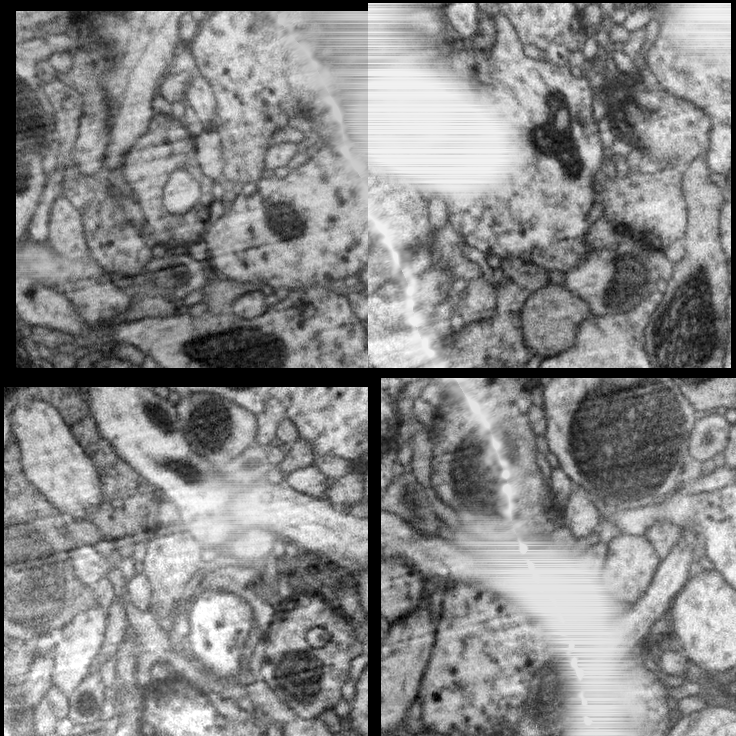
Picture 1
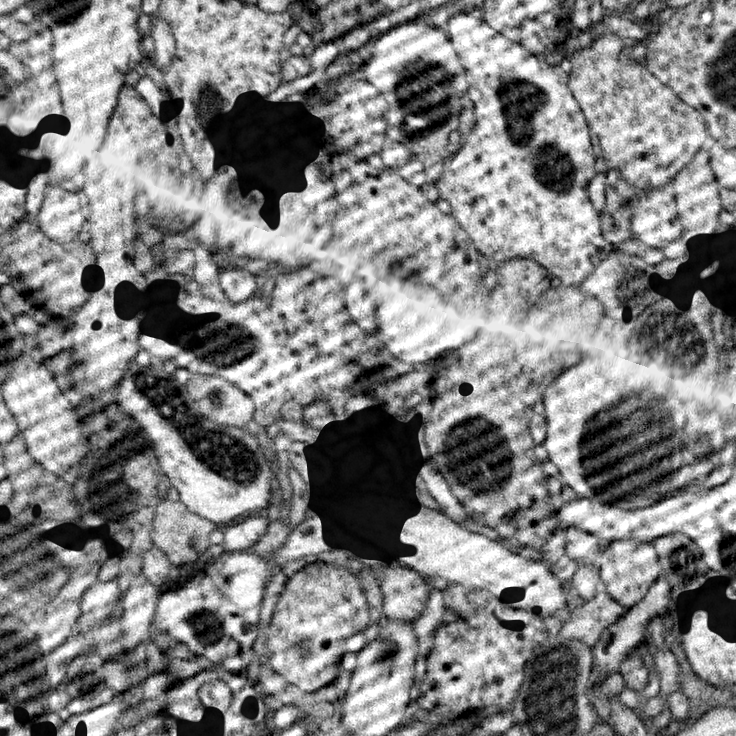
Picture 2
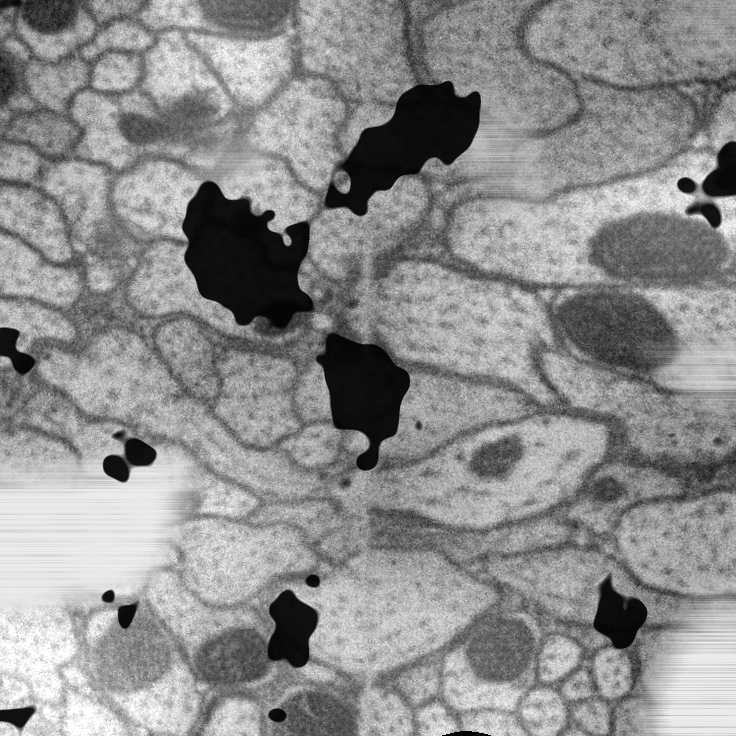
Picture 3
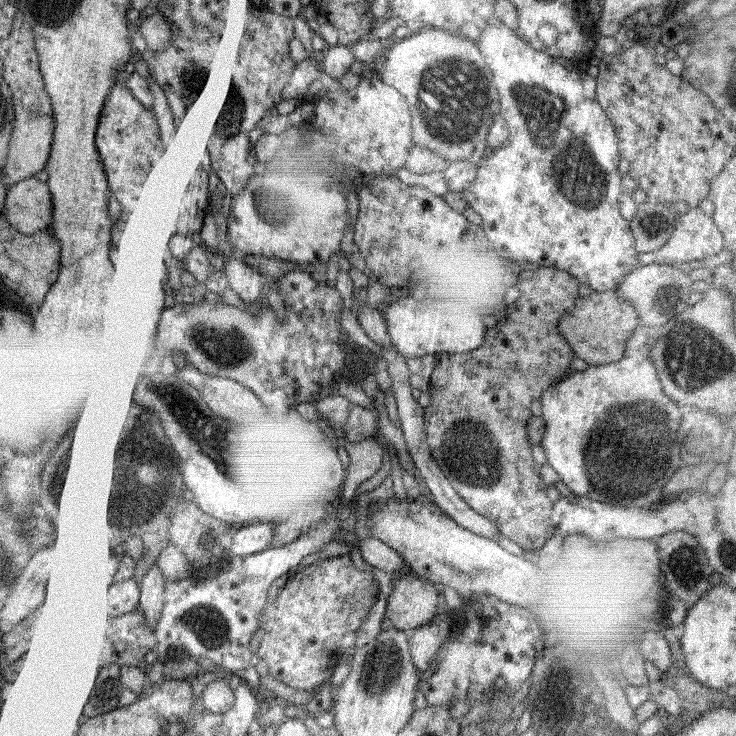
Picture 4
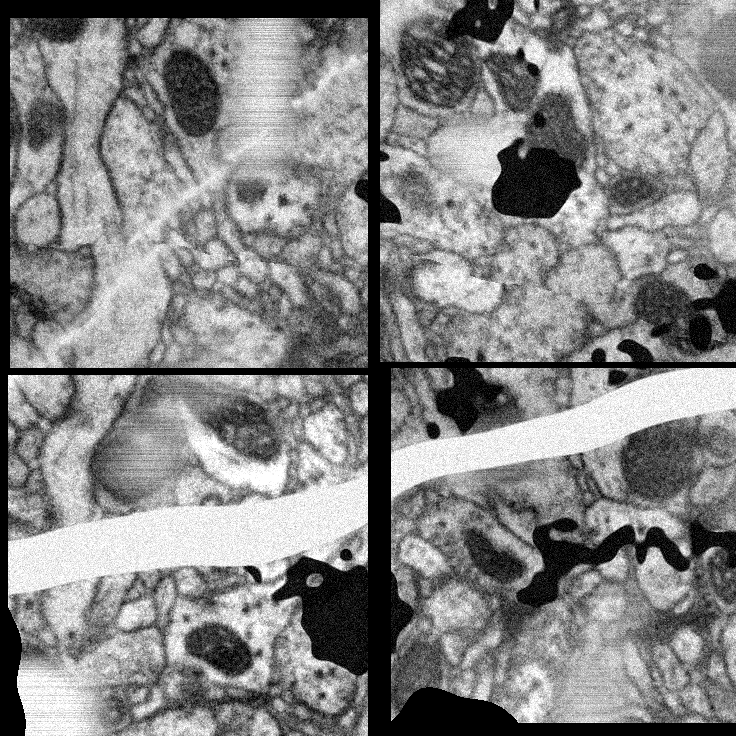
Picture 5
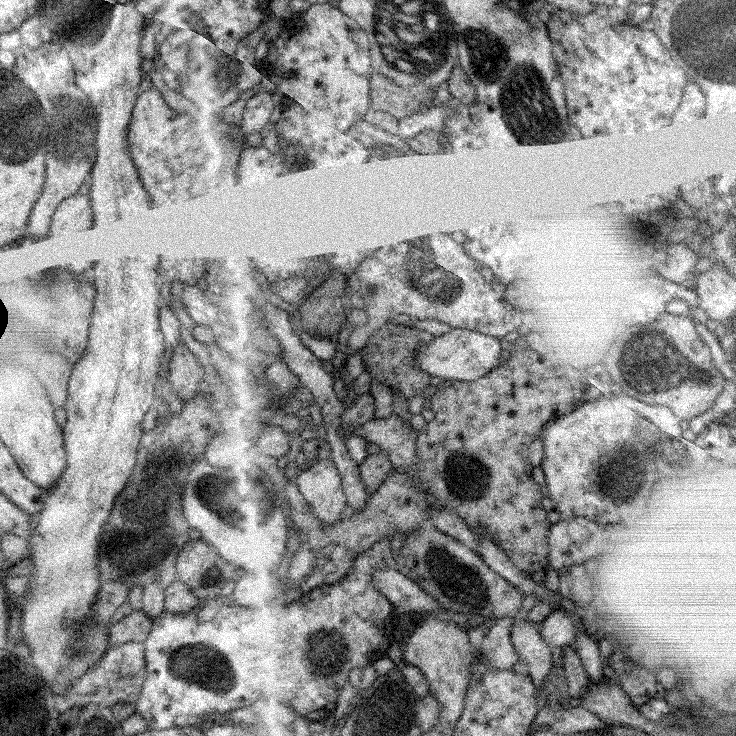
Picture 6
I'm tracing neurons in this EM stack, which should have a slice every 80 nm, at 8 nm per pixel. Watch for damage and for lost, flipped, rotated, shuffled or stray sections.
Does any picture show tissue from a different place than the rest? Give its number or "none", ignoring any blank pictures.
3

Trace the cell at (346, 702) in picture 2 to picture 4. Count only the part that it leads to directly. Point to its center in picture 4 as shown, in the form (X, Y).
(370, 708)

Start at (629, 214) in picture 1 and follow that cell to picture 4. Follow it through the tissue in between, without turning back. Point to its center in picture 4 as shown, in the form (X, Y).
(696, 237)

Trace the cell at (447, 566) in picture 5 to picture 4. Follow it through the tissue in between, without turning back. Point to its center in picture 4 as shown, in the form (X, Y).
(216, 612)

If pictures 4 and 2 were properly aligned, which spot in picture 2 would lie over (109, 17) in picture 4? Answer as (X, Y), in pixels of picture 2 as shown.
(119, 19)

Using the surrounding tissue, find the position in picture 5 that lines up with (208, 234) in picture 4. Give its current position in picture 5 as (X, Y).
(187, 218)

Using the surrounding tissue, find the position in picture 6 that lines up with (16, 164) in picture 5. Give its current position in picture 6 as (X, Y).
(46, 168)

